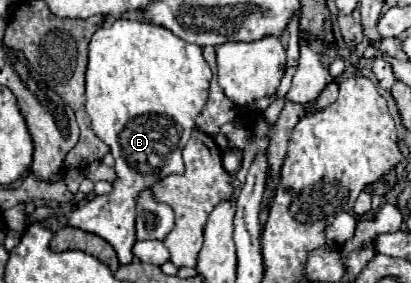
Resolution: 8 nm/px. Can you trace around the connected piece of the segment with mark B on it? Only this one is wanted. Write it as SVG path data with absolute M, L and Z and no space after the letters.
M135 18L107 20L107 22L91 36L91 40L89 40L89 64L87 64L87 78L85 78L85 82L87 82L87 92L85 92L85 94L87 94L87 102L85 102L85 106L87 106L87 114L89 114L89 118L91 118L91 128L93 128L93 132L111 148L111 154L113 154L113 158L115 158L117 180L113 182L113 192L111 192L109 196L95 196L95 198L89 200L87 204L77 206L77 208L71 212L71 216L69 216L69 226L81 228L81 230L85 230L85 232L93 232L93 234L101 236L103 240L107 240L107 242L115 248L121 266L131 264L131 260L133 260L131 248L133 248L133 244L135 244L135 198L139 196L139 192L141 192L143 188L153 186L155 180L161 180L161 178L165 178L165 176L171 174L171 172L177 172L177 174L183 172L181 150L183 150L183 146L187 144L189 134L191 134L193 128L195 128L195 116L203 110L203 106L205 106L205 102L207 102L209 80L211 80L211 68L209 68L209 64L203 60L203 50L201 50L201 46L189 44L189 42L181 40L179 36L175 36L171 30L167 30L167 28L163 28L163 26L149 24L149 22L135 20Z

